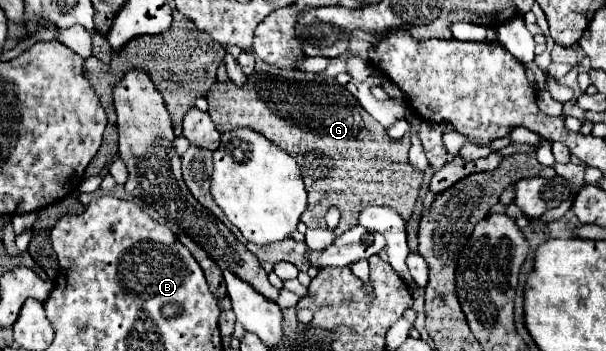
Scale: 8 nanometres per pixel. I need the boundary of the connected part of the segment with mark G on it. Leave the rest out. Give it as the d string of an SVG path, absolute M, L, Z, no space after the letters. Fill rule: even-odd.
M345 55L329 59L329 65L321 73L279 69L257 61L255 73L247 77L245 85L217 81L205 95L209 103L207 111L221 133L249 127L283 145L295 157L309 193L309 205L301 215L301 221L309 229L327 227L325 213L329 207L341 211L339 225L335 227L337 235L355 227L359 211L367 205L391 207L403 221L409 221L423 181L423 173L405 161L405 153L411 147L409 135L399 141L391 139L359 101L337 83L335 73L343 71L339 67L345 67Z

